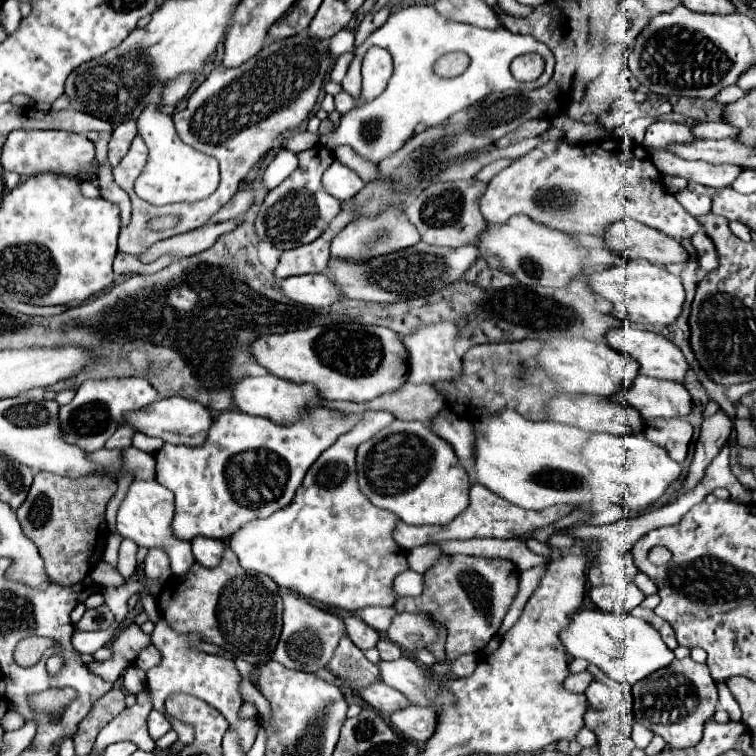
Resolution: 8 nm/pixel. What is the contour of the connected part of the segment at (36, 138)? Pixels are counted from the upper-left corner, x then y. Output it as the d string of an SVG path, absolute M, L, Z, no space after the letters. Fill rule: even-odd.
M13 130L3 146L1 166L19 176L35 176L43 172L57 172L79 176L95 160L95 144L83 134L65 130Z

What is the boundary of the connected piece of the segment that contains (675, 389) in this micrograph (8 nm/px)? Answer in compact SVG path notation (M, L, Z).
M637 376L635 382L621 392L607 396L619 404L631 404L643 418L673 418L687 416L691 410L691 396L681 382Z

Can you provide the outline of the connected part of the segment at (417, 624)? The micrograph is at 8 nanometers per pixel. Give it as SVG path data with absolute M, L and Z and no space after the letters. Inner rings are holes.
M398 613L387 630L387 636L405 652L413 652L415 648L425 648L437 640L435 626L437 622L425 614Z

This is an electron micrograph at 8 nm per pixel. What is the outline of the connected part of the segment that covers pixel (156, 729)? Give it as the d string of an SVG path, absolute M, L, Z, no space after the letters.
M152 710L147 719L148 732L151 738L156 741L171 729L171 724L163 713Z

